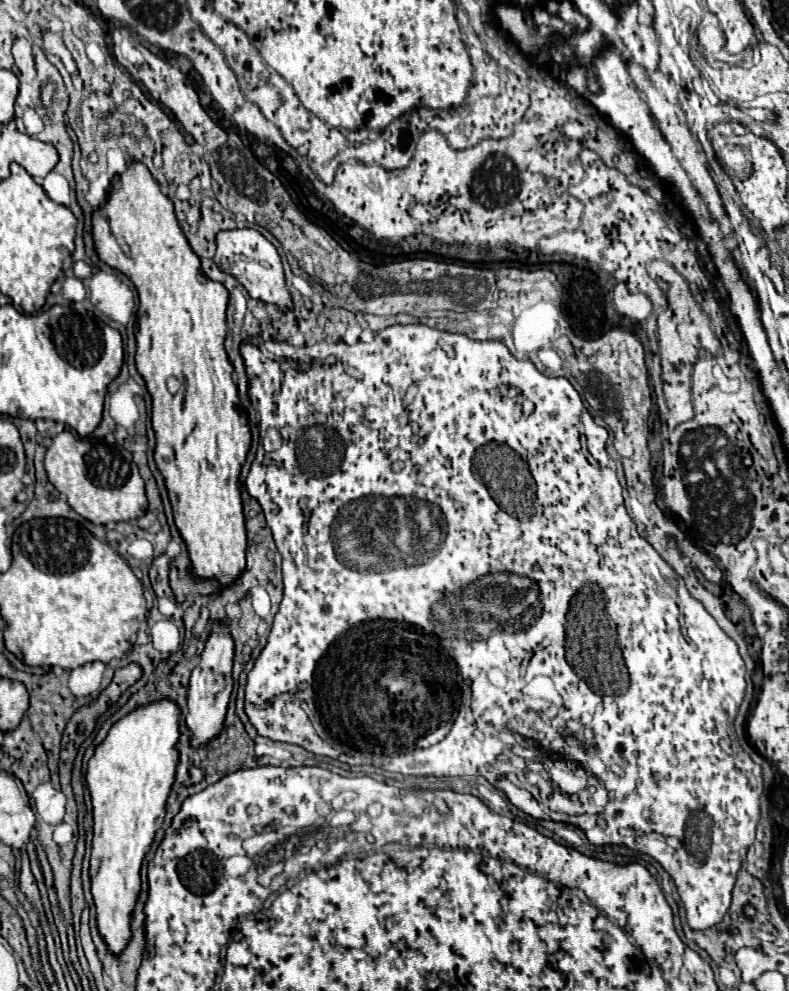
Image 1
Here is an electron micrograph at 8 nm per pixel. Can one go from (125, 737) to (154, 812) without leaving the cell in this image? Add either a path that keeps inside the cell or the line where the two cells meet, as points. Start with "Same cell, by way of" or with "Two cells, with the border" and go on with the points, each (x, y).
Same cell, by way of (142, 803)

